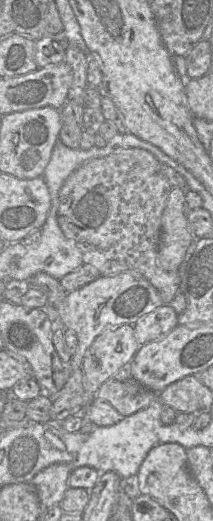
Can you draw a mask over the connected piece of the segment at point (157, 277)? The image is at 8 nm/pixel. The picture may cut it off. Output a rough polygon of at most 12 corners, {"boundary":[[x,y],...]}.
{"boundary":[[126,148],[79,166],[58,224],[101,276],[135,272],[169,304],[158,265],[173,188]]}

